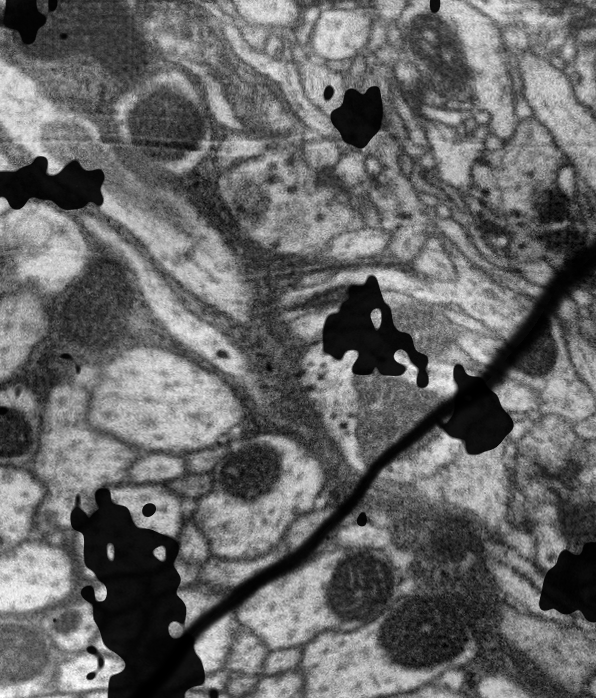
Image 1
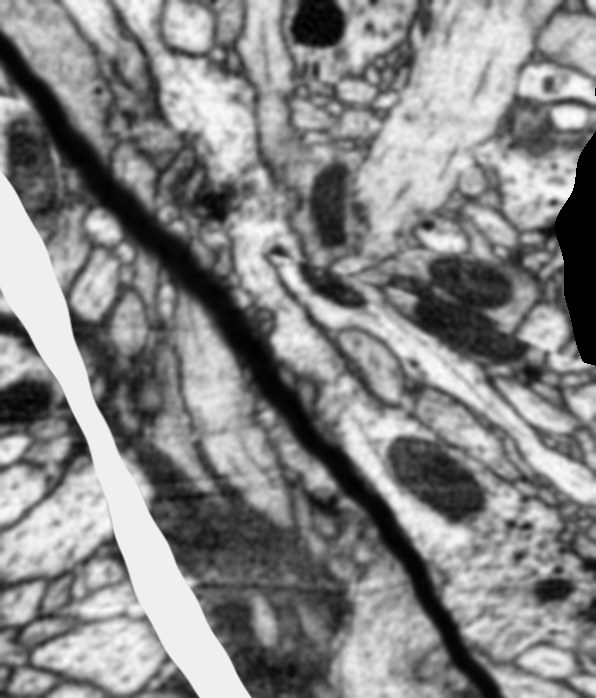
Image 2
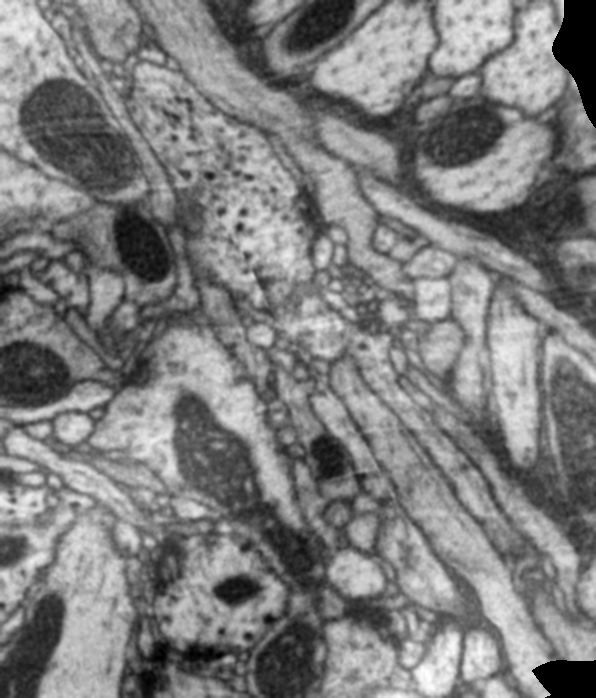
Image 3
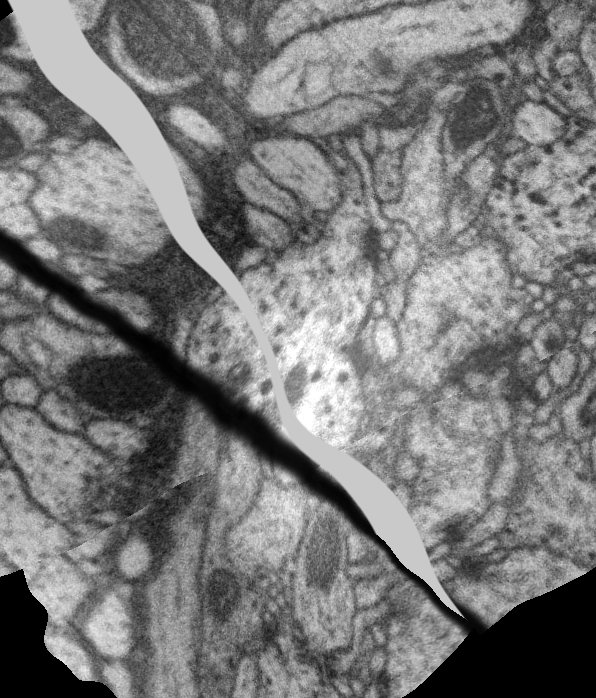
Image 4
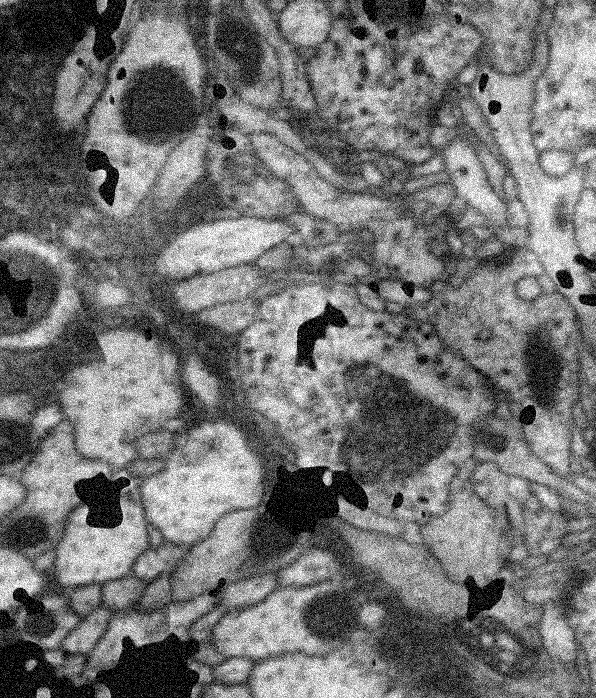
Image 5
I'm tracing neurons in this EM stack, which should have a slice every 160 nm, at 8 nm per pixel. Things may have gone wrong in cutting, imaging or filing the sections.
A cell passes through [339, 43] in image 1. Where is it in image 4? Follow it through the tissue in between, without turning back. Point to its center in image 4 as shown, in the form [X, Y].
[539, 126]

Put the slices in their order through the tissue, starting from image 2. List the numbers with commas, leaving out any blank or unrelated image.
2, 3, 4, 5, 1

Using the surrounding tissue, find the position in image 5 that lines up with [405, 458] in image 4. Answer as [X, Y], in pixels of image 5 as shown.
[477, 377]

